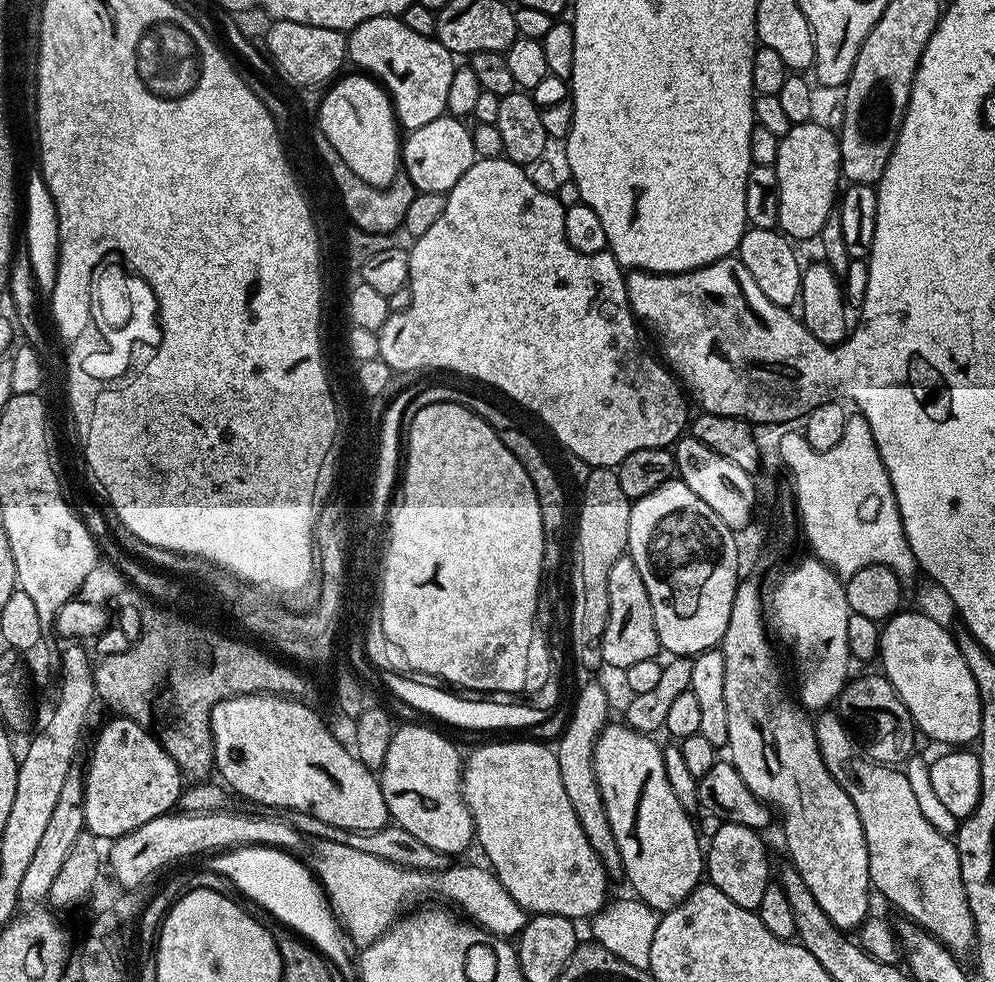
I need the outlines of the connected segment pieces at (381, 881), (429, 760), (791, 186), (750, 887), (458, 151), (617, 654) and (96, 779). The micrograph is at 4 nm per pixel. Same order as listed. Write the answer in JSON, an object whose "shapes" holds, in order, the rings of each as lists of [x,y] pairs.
{"shapes":[[[[320,842],[315,847],[316,853],[310,863],[311,871],[320,881],[328,905],[340,921],[340,927],[360,946],[372,944],[379,936],[383,936],[401,913],[424,902],[419,900],[427,896],[437,896],[440,899],[437,901],[449,905],[457,904],[452,906],[459,909],[471,923],[491,932],[493,936],[515,937],[526,923],[524,908],[518,906],[514,898],[510,898],[506,886],[502,886],[495,872],[487,867],[484,869],[476,864],[460,864],[457,868],[443,868],[441,872],[419,872],[382,862],[382,858],[374,858],[374,854],[362,854],[362,850],[353,850],[338,842]]],[[[404,724],[395,729],[390,738],[390,750],[386,750],[384,764],[378,769],[378,779],[382,798],[386,798],[391,823],[402,830],[410,830],[414,838],[434,846],[434,850],[444,852],[449,858],[455,852],[464,852],[474,844],[472,815],[464,802],[462,787],[462,752],[455,748],[446,737],[432,728],[420,724]]],[[[816,123],[794,124],[785,136],[781,136],[774,165],[778,178],[776,189],[780,192],[778,228],[793,242],[815,241],[819,237],[823,224],[837,207],[838,193],[842,188],[837,133]]],[[[727,822],[719,825],[720,829],[712,836],[712,841],[706,844],[706,880],[730,902],[743,908],[759,909],[762,894],[770,886],[768,880],[768,852],[764,849],[764,840],[759,831],[747,828],[741,824]]],[[[445,114],[434,118],[434,122],[426,122],[426,126],[418,126],[407,133],[408,140],[406,136],[402,144],[402,168],[403,171],[408,171],[407,183],[413,184],[417,192],[447,194],[458,182],[458,178],[462,178],[462,174],[466,174],[466,170],[470,170],[472,163],[478,159],[472,141],[472,128],[464,124],[467,123],[463,119]]],[[[622,555],[618,558],[618,562],[614,562],[614,566],[610,566],[610,578],[606,581],[606,590],[610,594],[610,614],[600,643],[604,664],[623,670],[634,666],[634,662],[657,659],[662,649],[658,630],[654,626],[654,610],[650,606],[650,594],[646,594],[642,574],[638,574],[638,566],[634,566],[631,556]]],[[[116,716],[96,736],[88,772],[83,773],[84,826],[101,841],[130,834],[154,818],[169,815],[180,803],[181,770],[159,739],[146,729],[134,719]]]]}

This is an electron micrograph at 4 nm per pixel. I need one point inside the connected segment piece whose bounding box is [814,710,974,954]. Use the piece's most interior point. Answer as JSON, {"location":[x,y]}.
{"location":[917,868]}

